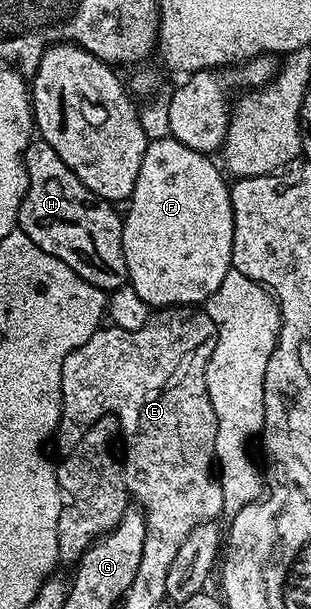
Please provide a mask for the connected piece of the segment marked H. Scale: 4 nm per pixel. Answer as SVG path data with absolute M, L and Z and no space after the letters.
M39 138L33 139L28 148L24 151L24 165L28 171L28 189L24 195L24 201L20 207L20 219L18 221L19 231L25 232L30 242L37 244L46 254L54 254L74 274L78 274L86 282L105 290L115 290L125 287L128 284L128 271L126 270L126 258L122 254L122 226L124 221L121 213L115 212L115 207L110 206L109 201L96 196L86 185L83 184L54 154L54 146Z

